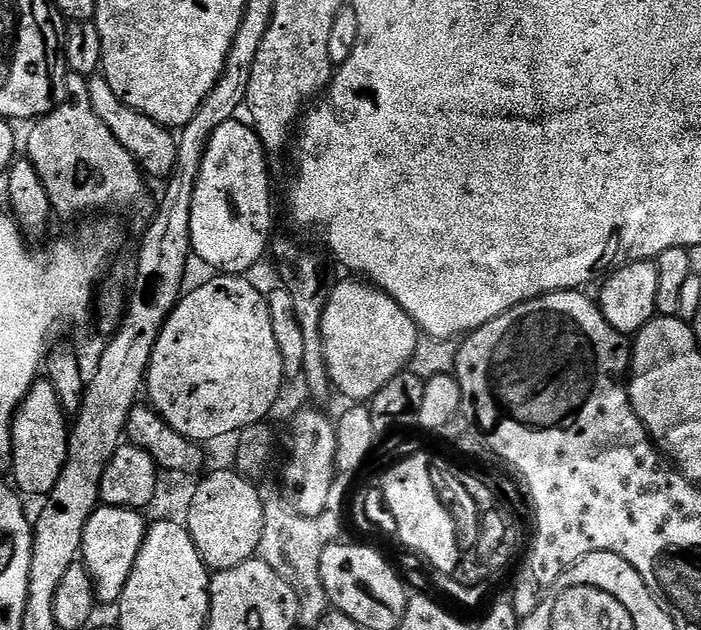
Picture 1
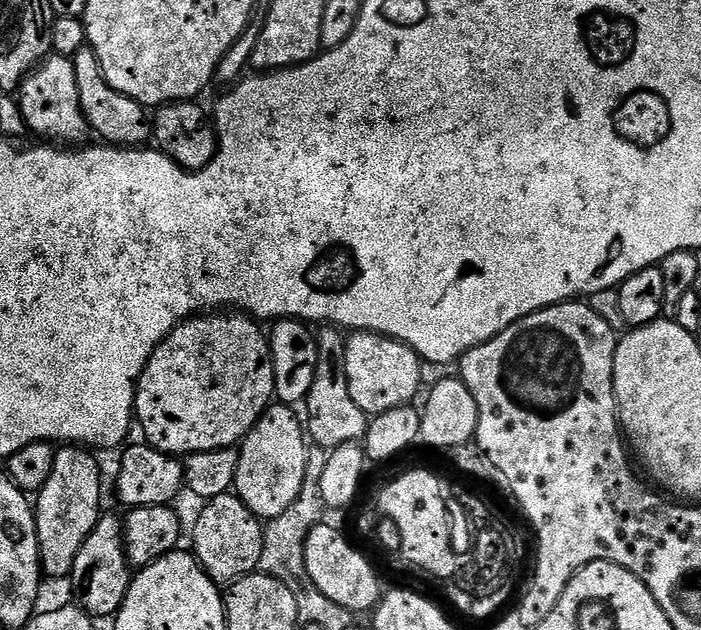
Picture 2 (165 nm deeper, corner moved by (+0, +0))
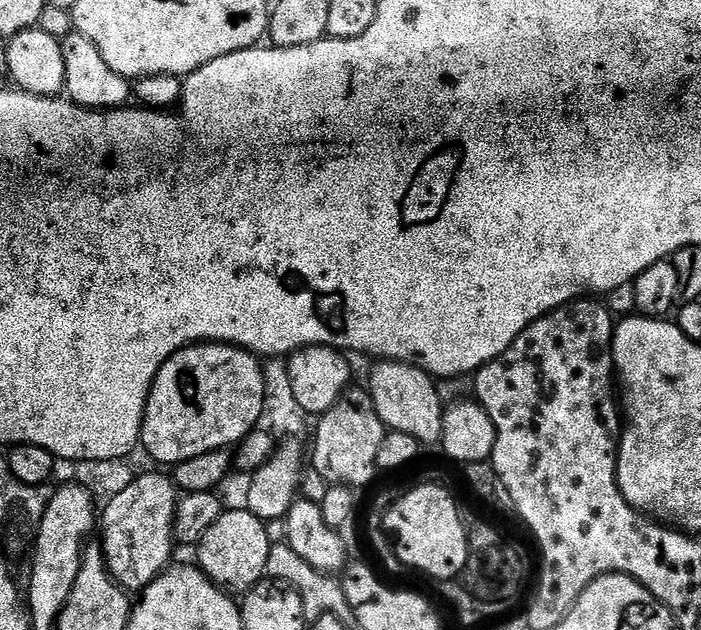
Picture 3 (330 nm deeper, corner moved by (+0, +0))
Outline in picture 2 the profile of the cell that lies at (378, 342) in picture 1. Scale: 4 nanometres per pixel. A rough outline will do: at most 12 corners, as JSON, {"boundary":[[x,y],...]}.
{"boundary":[[376,332],[346,340],[350,398],[369,417],[419,392],[416,351]]}

